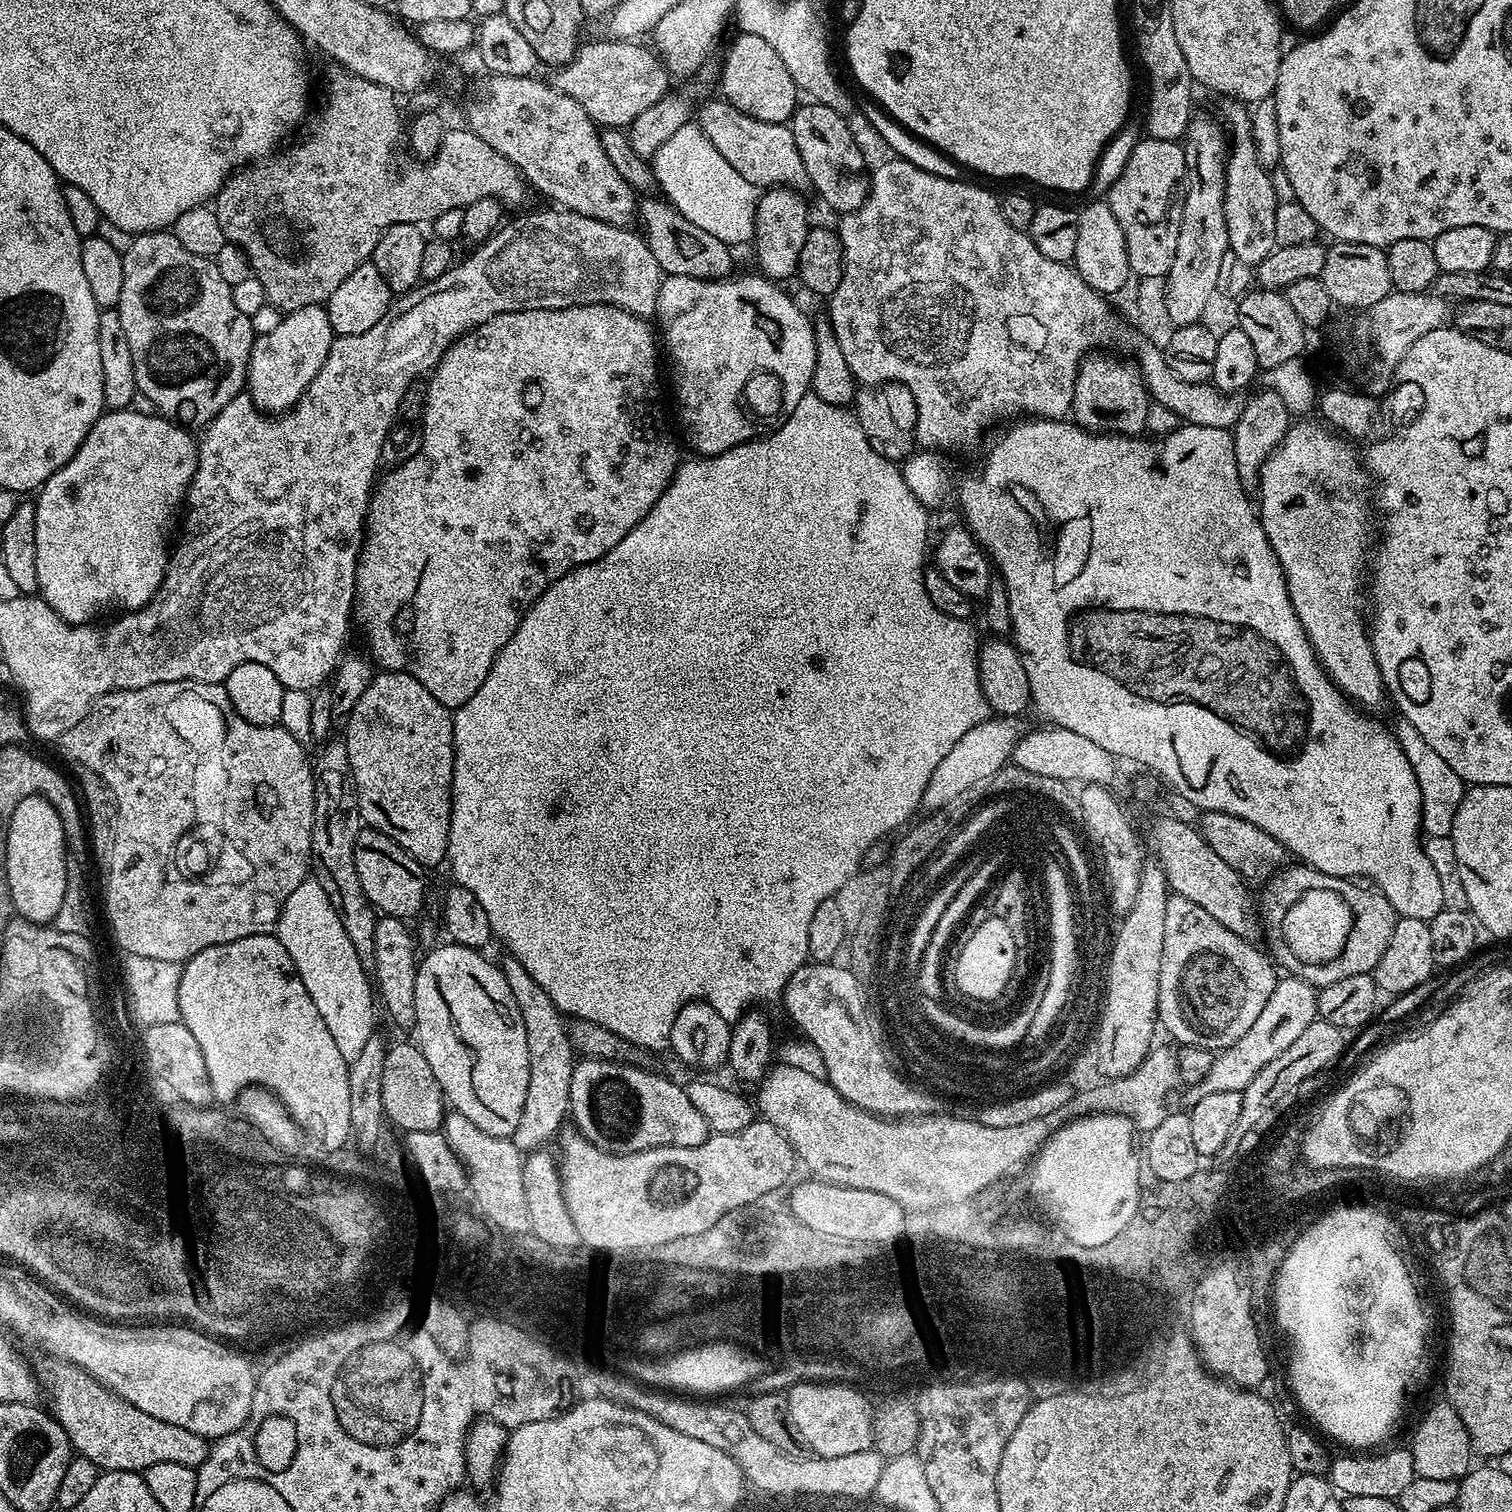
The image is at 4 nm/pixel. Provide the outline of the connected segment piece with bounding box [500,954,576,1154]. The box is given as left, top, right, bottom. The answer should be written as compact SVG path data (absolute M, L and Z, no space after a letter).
M507 954L502 958L500 965L503 976L509 983L511 993L521 1011L522 1024L526 1031L526 1050L529 1051L529 1085L526 1088L525 1105L514 1134L510 1137L512 1145L522 1154L527 1154L545 1147L545 1143L555 1137L561 1129L560 1124L566 1120L576 1052L567 1025L564 1026L565 1019L553 1005L550 996L530 977L526 968L516 958Z

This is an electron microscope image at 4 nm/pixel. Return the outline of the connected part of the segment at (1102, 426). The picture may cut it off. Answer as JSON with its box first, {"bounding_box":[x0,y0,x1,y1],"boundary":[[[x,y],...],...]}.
{"bounding_box":[1071,354,1150,436],"boundary":[[[1089,354],[1080,362],[1074,382],[1071,419],[1087,432],[1139,436],[1146,429],[1150,397],[1135,363],[1127,364],[1112,354]]]}

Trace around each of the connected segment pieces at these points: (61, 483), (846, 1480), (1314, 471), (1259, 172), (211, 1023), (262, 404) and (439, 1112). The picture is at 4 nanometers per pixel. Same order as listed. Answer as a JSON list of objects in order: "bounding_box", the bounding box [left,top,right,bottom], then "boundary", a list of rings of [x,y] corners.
[{"bounding_box":[34,410,197,624],"boundary":[[[108,410],[99,416],[82,446],[39,489],[35,497],[36,517],[34,518],[34,542],[38,545],[38,592],[42,599],[56,611],[67,624],[87,624],[95,621],[95,616],[103,614],[107,608],[120,608],[116,610],[135,610],[144,608],[154,598],[154,594],[162,586],[164,575],[168,569],[168,557],[170,555],[170,540],[168,544],[168,531],[172,528],[172,519],[176,516],[176,507],[185,503],[188,495],[188,487],[194,478],[196,469],[197,441],[187,427],[181,426],[159,414],[147,416],[131,410]]]},{"bounding_box":[698,1407,885,1498],"boundary":[[[739,1407],[728,1409],[720,1414],[720,1420],[712,1419],[704,1430],[704,1436],[698,1442],[706,1442],[716,1450],[722,1450],[744,1473],[747,1483],[753,1489],[766,1490],[771,1493],[788,1495],[808,1495],[813,1498],[826,1496],[869,1496],[878,1486],[878,1478],[882,1478],[885,1457],[875,1450],[846,1454],[838,1458],[826,1458],[815,1454],[789,1454],[778,1450],[773,1443],[754,1430],[748,1420],[747,1411]]]},{"bounding_box":[1258,418,1386,708],"boundary":[[[1300,418],[1300,420],[1291,425],[1288,433],[1284,435],[1284,443],[1276,447],[1270,454],[1270,458],[1266,458],[1266,462],[1260,467],[1260,475],[1258,477],[1258,485],[1260,484],[1260,504],[1258,500],[1258,515],[1260,517],[1260,525],[1262,530],[1266,530],[1266,538],[1270,542],[1270,546],[1274,550],[1274,554],[1278,558],[1278,562],[1284,571],[1284,580],[1288,584],[1288,593],[1290,594],[1290,602],[1294,606],[1294,610],[1300,619],[1300,625],[1304,633],[1308,635],[1308,641],[1312,644],[1312,649],[1316,651],[1316,659],[1323,666],[1328,674],[1328,679],[1348,697],[1349,700],[1357,705],[1372,708],[1384,696],[1384,688],[1386,682],[1380,677],[1380,667],[1374,658],[1374,650],[1372,649],[1372,637],[1370,635],[1369,625],[1366,623],[1366,616],[1360,613],[1360,583],[1366,580],[1366,565],[1370,560],[1370,549],[1374,544],[1374,532],[1372,536],[1372,516],[1374,520],[1374,504],[1370,499],[1370,490],[1364,484],[1366,476],[1362,465],[1361,457],[1356,456],[1356,452],[1351,448],[1347,439],[1341,438],[1334,434],[1331,427],[1325,426],[1323,423],[1315,424],[1314,421],[1308,420],[1312,418]]]},{"bounding_box":[1223,102,1278,266],"boundary":[[[1240,102],[1225,104],[1228,105],[1224,108],[1223,123],[1230,137],[1231,148],[1224,162],[1224,225],[1228,231],[1230,251],[1242,258],[1242,262],[1254,266],[1278,246],[1274,234],[1274,214],[1278,201],[1269,169],[1260,164],[1252,144],[1249,109]]]},{"bounding_box":[178,936,353,1149],"boundary":[[[247,936],[194,954],[180,969],[178,1006],[183,1027],[194,1034],[194,1042],[202,1050],[213,1097],[224,1095],[232,1102],[248,1085],[260,1084],[276,1093],[304,1127],[309,1141],[317,1140],[314,1142],[323,1149],[341,1148],[349,1143],[353,1135],[347,1081],[349,1061],[342,1058],[330,1030],[326,1030],[326,1022],[322,1022],[322,1014],[318,1014],[318,1006],[314,1006],[314,998],[306,994],[302,978],[277,936]]]},{"bounding_box":[246,304,334,414],"boundary":[[[318,304],[302,306],[279,318],[281,320],[269,332],[261,331],[252,344],[246,381],[247,395],[251,396],[260,411],[269,414],[286,412],[302,398],[302,394],[308,389],[310,382],[314,382],[314,374],[318,374],[318,370],[322,370],[322,362],[326,362],[326,354],[334,339],[327,307]]]},{"bounding_box":[382,1043,446,1134],"boundary":[[[415,1043],[396,1044],[387,1049],[382,1066],[382,1106],[387,1123],[401,1128],[404,1134],[410,1132],[434,1132],[443,1125],[446,1115],[444,1092],[430,1070],[430,1062]]]}]

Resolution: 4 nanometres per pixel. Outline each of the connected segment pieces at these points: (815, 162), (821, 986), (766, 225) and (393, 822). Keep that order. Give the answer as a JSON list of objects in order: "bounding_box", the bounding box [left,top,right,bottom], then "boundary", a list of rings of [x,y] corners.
[{"bounding_box":[788,103,870,213],"boundary":[[[804,103],[797,107],[788,125],[806,168],[809,183],[823,202],[836,210],[836,213],[853,212],[868,197],[870,172],[867,167],[864,169],[864,152],[859,148],[845,117],[825,104]]]},{"bounding_box":[782,962,937,1118],"boundary":[[[806,962],[786,982],[782,1005],[788,1011],[788,1016],[801,1028],[803,1039],[813,1044],[822,1054],[824,1063],[824,1076],[828,1083],[846,1098],[848,1104],[860,1107],[862,1111],[871,1112],[880,1117],[907,1118],[917,1117],[921,1114],[932,1114],[937,1111],[936,1100],[928,1092],[907,1084],[898,1073],[892,1069],[876,1032],[872,1029],[872,1020],[868,1017],[870,1000],[863,997],[856,989],[854,974],[848,966],[840,962]]]},{"bounding_box":[756,188,810,282],"boundary":[[[770,188],[759,193],[756,202],[756,264],[761,273],[773,282],[785,282],[796,276],[798,254],[810,227],[808,204],[795,188]]]},{"bounding_box":[342,670,453,866],"boundary":[[[380,670],[346,716],[348,725],[342,739],[348,755],[348,771],[356,785],[360,819],[365,825],[398,842],[418,863],[425,866],[445,863],[448,855],[452,813],[453,713],[445,708],[418,678],[408,673]]]}]

